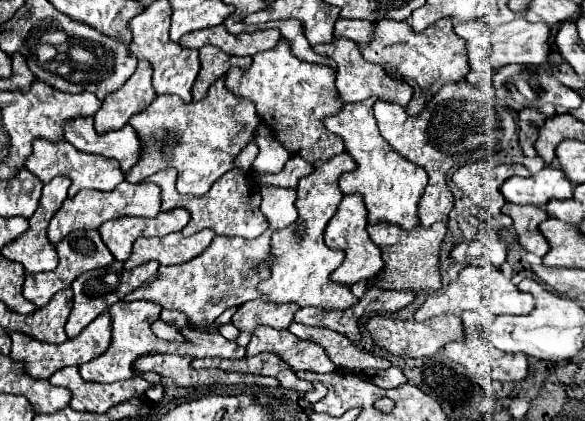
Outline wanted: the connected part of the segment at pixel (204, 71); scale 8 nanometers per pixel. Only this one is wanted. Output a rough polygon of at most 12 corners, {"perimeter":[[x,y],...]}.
{"perimeter":[[214,45],[200,49],[194,101],[230,67],[248,69],[250,57],[228,55]]}

